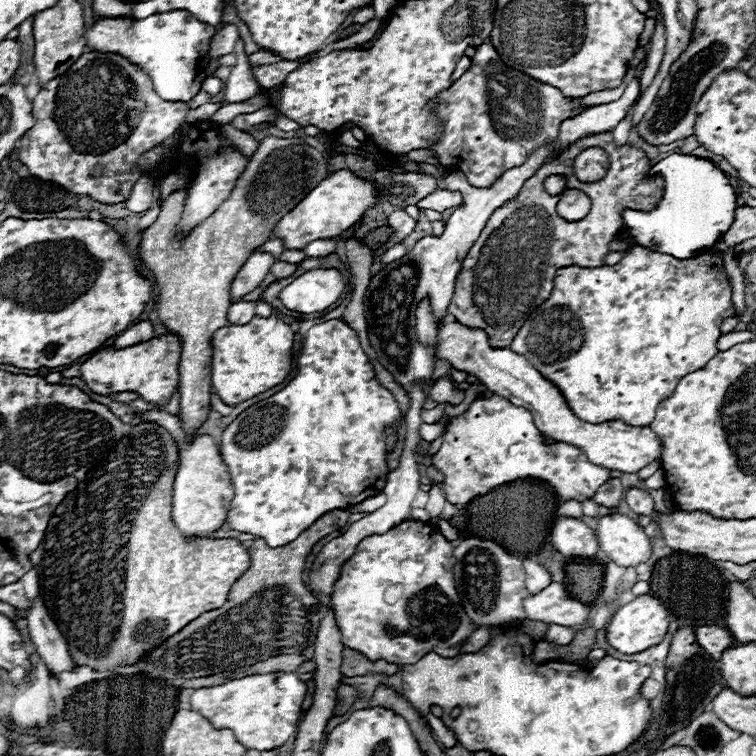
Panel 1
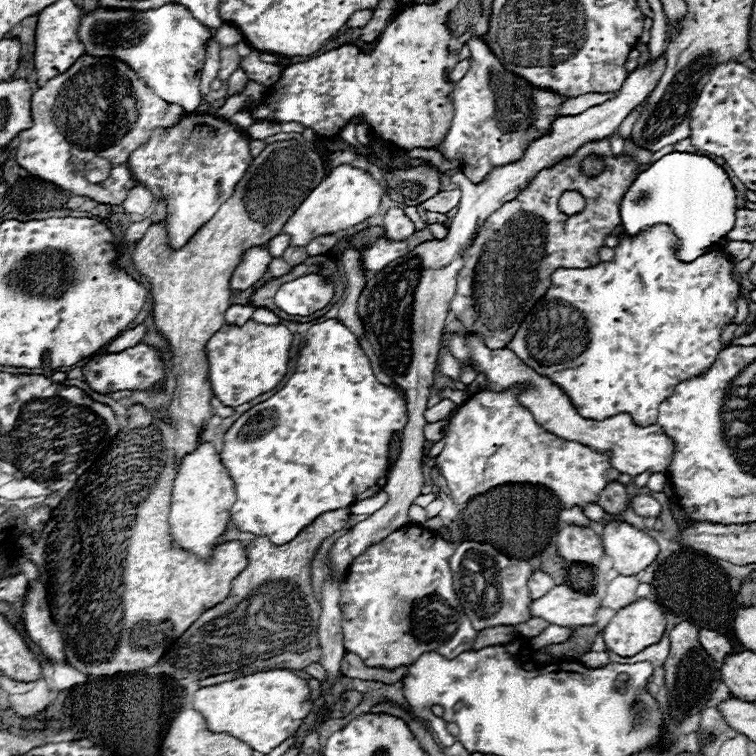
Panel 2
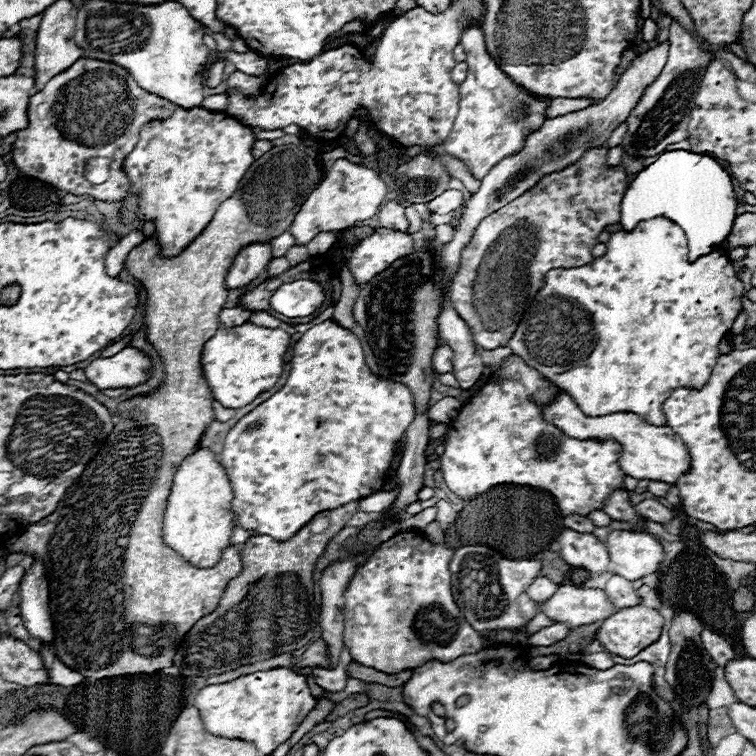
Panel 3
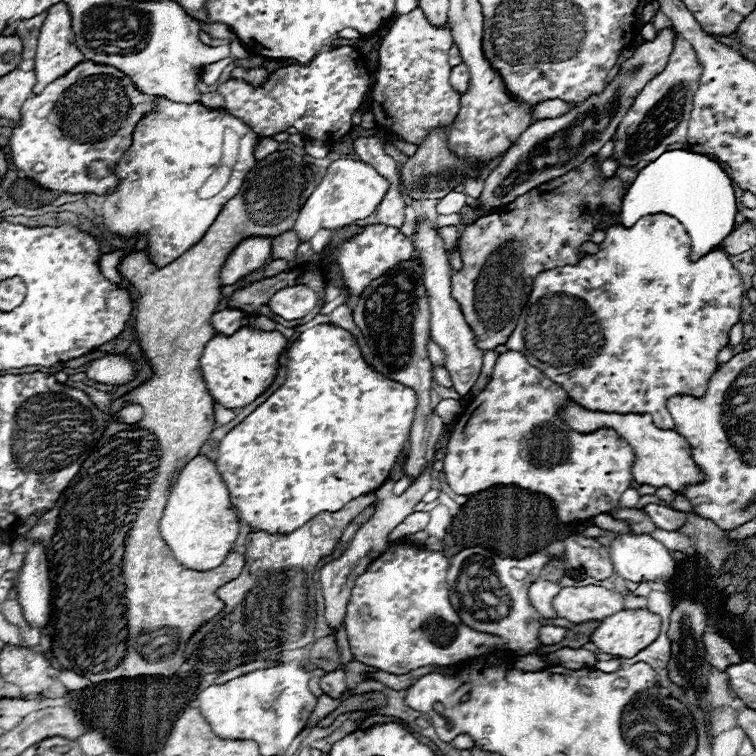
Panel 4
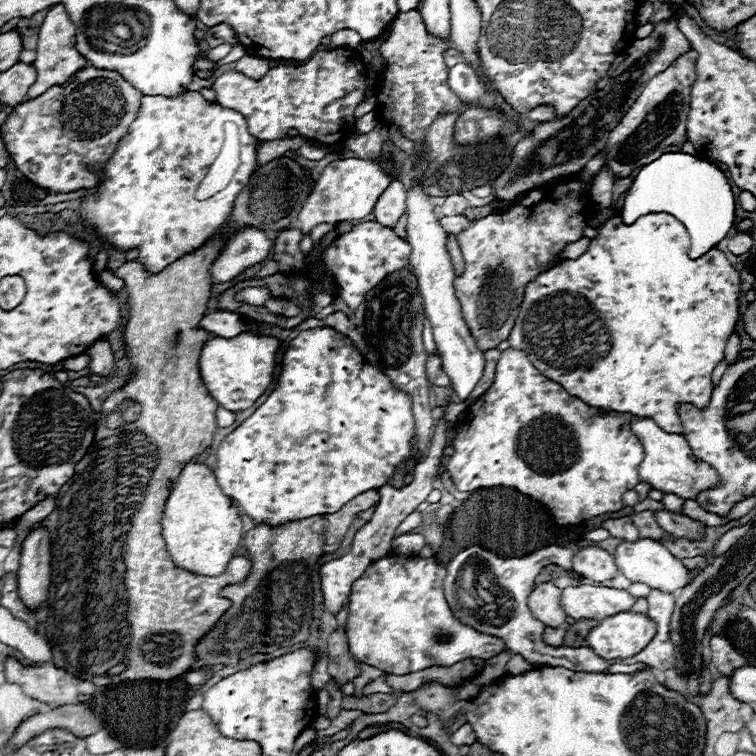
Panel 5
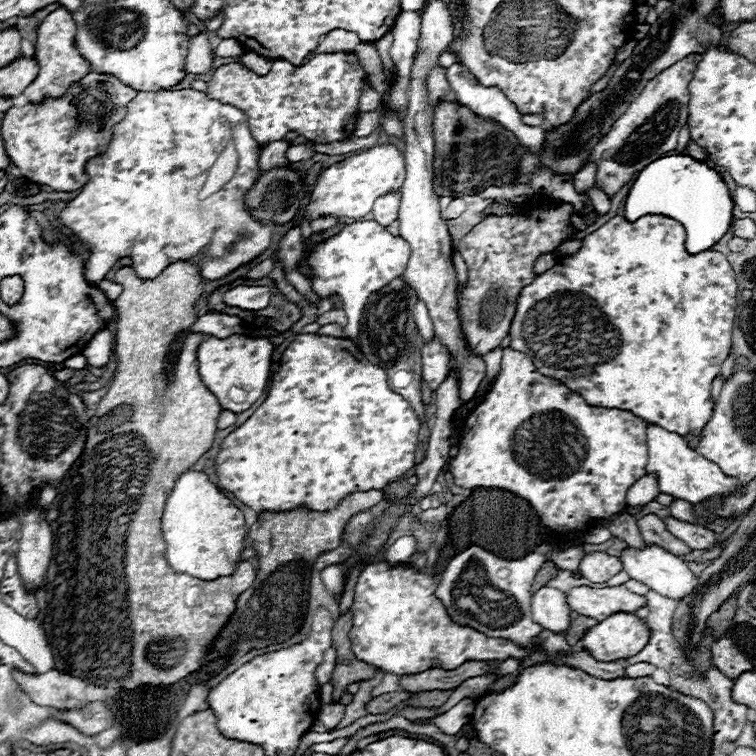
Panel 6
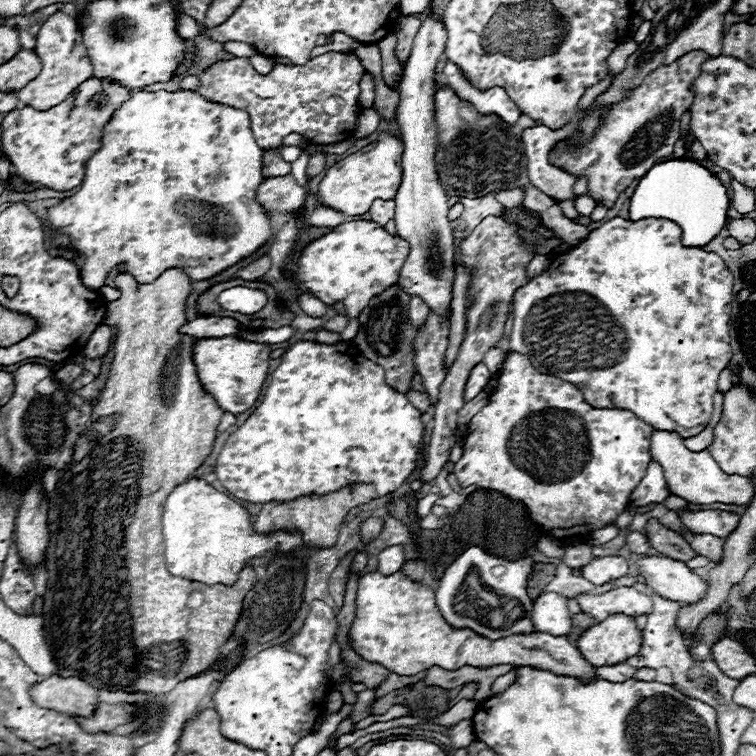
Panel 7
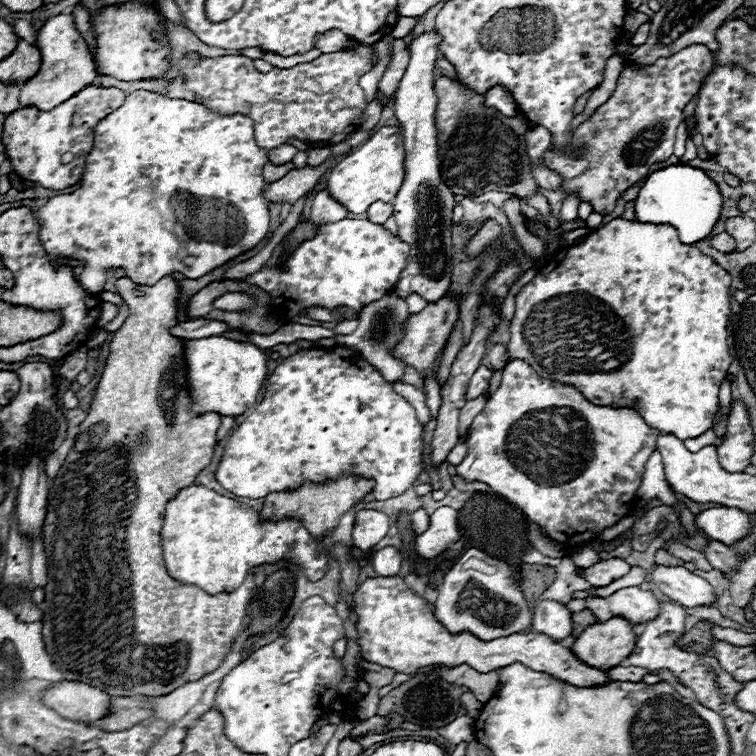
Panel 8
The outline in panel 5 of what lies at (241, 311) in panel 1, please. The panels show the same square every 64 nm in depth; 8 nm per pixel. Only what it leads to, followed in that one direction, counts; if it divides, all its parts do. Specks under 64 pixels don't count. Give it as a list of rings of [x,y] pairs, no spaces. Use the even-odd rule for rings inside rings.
[[[212,312],[206,314],[200,324],[200,328],[212,332],[214,336],[222,336],[222,338],[232,338],[238,336],[240,332],[246,332],[246,322],[240,314],[234,312]]]

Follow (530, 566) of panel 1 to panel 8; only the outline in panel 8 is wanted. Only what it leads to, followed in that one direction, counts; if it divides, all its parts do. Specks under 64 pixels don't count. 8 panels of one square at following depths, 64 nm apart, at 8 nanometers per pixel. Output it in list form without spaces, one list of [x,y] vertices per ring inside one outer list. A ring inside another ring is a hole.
[[[544,600],[534,608],[532,630],[550,636],[554,642],[564,642],[572,636],[574,630],[572,612],[564,604]]]

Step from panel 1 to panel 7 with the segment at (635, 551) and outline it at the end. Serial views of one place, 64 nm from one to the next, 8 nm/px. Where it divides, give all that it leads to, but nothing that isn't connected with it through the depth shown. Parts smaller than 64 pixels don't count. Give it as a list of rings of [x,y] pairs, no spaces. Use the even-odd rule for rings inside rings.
[[[650,556],[636,562],[638,576],[646,580],[646,584],[660,594],[662,598],[694,604],[706,596],[708,582],[694,574],[684,562],[666,558],[666,556]]]

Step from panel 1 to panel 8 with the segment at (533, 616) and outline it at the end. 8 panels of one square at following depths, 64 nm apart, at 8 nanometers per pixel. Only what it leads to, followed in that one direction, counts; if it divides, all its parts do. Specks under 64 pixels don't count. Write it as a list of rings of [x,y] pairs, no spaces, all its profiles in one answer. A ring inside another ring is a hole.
[[[638,586],[622,588],[608,598],[588,598],[586,608],[594,610],[600,622],[612,616],[622,616],[630,624],[646,624],[660,614],[660,600],[652,590],[640,590]]]

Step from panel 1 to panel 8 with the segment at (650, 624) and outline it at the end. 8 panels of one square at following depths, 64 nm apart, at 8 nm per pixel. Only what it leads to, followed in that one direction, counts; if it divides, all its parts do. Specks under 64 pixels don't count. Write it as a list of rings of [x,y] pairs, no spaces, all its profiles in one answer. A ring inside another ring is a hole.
[[[610,618],[606,622],[598,622],[588,626],[570,646],[574,656],[598,670],[610,670],[620,666],[624,658],[632,654],[636,646],[636,636],[632,632],[632,624],[624,618]]]

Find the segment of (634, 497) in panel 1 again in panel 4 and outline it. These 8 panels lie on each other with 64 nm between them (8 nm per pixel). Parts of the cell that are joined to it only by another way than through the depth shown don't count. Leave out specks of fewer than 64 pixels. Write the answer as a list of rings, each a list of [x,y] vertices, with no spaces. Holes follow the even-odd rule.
[[[648,504],[644,508],[646,514],[650,514],[652,522],[662,528],[662,530],[668,530],[668,532],[676,532],[678,528],[682,528],[686,524],[686,514],[684,512],[678,512],[674,508],[668,508],[668,506],[656,506],[656,504]]]

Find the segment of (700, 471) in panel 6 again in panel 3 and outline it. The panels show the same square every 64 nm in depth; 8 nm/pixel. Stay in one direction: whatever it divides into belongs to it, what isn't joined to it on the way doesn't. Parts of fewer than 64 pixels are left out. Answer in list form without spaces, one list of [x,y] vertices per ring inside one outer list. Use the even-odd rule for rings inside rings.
[[[560,392],[558,398],[542,410],[542,414],[546,422],[564,430],[564,434],[568,434],[570,438],[598,438],[598,440],[614,438],[616,442],[620,442],[624,448],[620,466],[624,474],[636,480],[658,480],[666,484],[676,484],[678,478],[690,470],[690,454],[682,438],[674,434],[668,426],[660,428],[660,426],[648,424],[638,414],[616,412],[616,414],[606,414],[606,416],[586,416],[576,406],[576,402],[564,392]]]

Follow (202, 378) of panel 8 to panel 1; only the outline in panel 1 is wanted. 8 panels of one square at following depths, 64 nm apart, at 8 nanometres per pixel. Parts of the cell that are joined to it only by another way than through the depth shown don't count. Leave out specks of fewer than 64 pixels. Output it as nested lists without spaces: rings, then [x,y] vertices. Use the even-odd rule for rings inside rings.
[[[254,316],[244,326],[224,326],[212,338],[212,392],[234,406],[284,382],[292,370],[292,328],[276,316]]]

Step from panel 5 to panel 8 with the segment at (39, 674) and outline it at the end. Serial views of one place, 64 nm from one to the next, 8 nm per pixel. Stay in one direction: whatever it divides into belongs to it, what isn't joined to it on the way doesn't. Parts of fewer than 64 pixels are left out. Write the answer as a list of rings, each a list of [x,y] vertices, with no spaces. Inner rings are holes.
[[[62,682],[56,688],[48,688],[42,696],[44,706],[50,706],[60,716],[72,722],[90,724],[110,712],[110,696],[94,686],[82,682]]]

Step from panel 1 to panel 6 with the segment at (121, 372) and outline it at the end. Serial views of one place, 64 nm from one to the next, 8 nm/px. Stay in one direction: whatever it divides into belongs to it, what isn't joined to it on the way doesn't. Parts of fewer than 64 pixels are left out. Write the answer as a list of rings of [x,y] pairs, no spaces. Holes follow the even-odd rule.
[[[102,328],[82,350],[90,366],[104,366],[110,360],[110,330]]]

